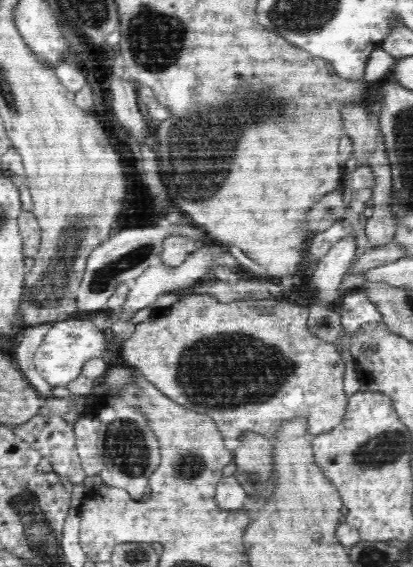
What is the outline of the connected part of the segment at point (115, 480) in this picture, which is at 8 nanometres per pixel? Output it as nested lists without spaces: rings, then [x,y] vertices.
[[[110,405],[104,406],[98,417],[101,422],[98,443],[103,459],[100,478],[107,486],[126,490],[133,500],[142,499],[148,488],[150,474],[160,466],[160,446],[150,430],[148,417],[144,417],[144,413],[136,406],[116,409]]]

